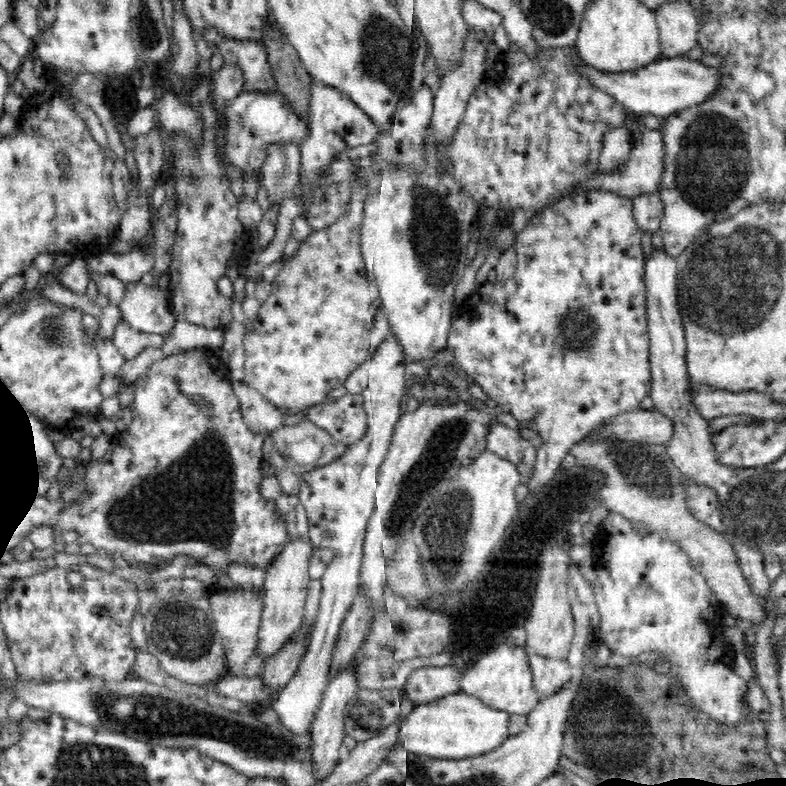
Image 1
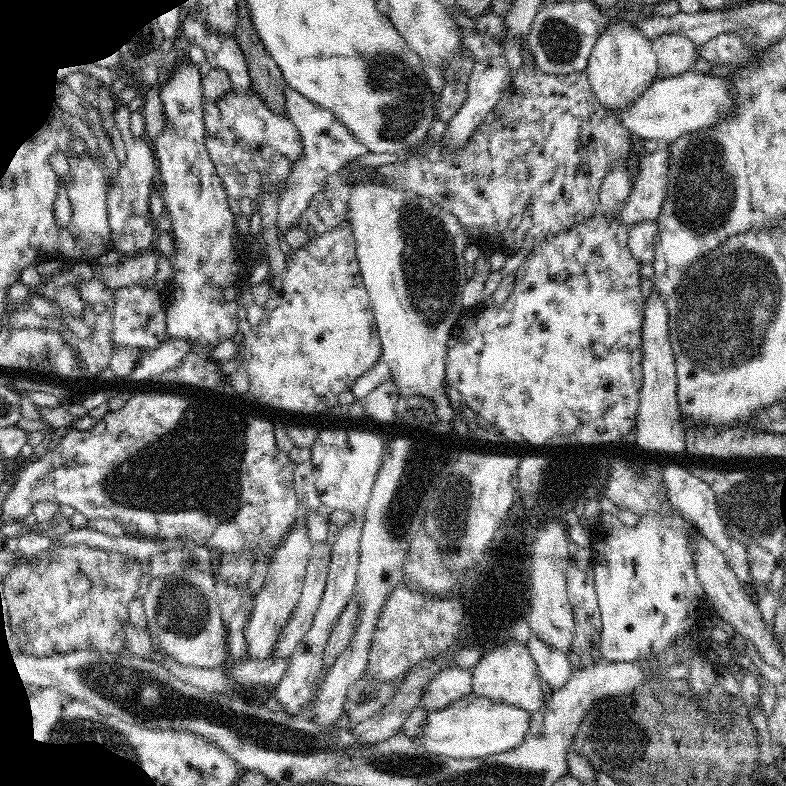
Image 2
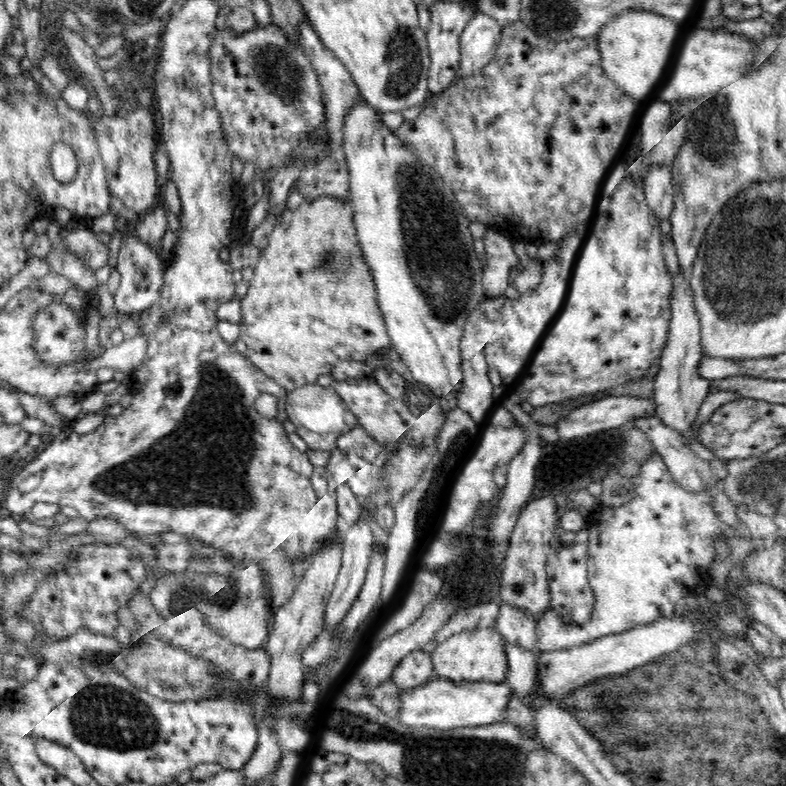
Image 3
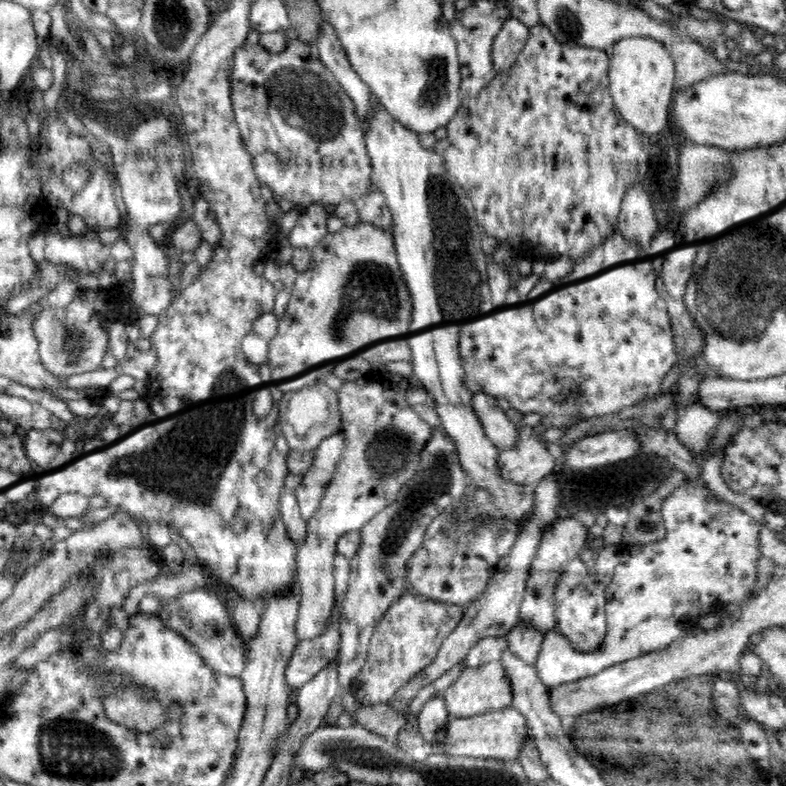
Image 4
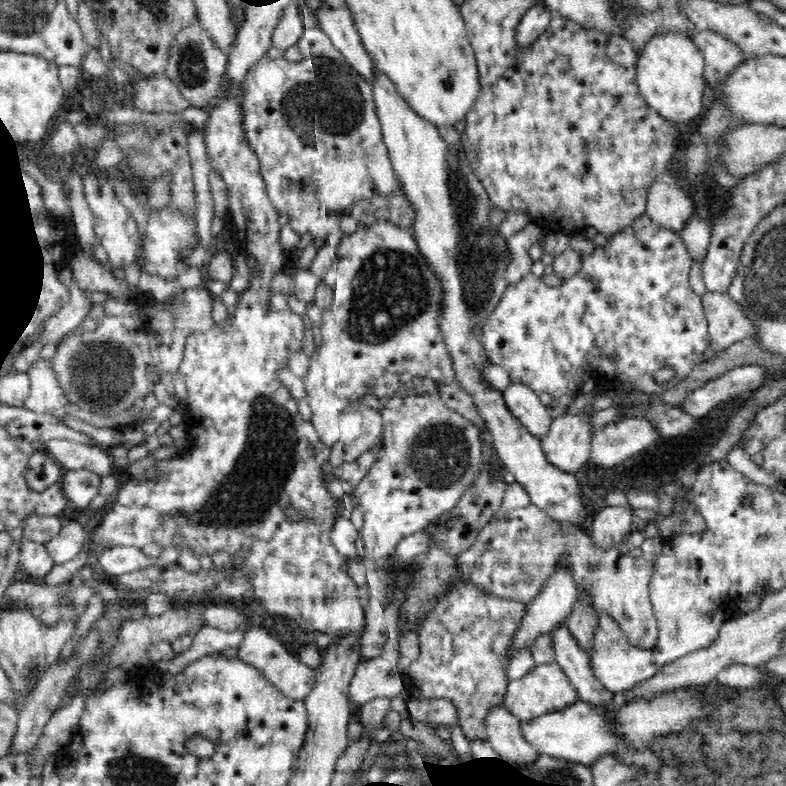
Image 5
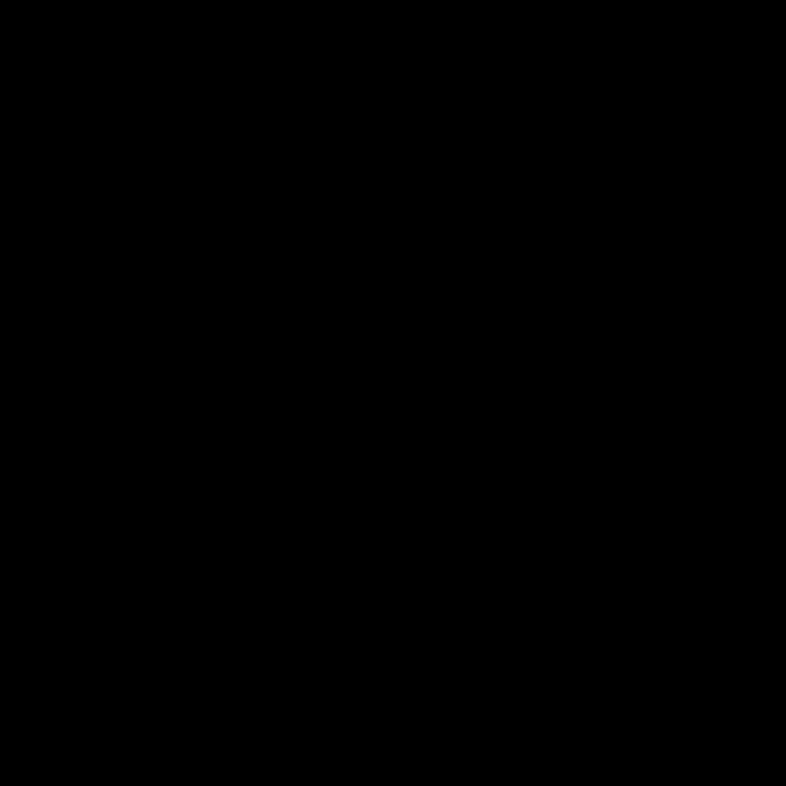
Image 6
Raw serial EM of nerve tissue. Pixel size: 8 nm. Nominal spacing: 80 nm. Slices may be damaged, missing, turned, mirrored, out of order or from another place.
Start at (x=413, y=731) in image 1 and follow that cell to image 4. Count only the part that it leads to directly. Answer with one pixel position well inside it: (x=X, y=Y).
(x=498, y=735)

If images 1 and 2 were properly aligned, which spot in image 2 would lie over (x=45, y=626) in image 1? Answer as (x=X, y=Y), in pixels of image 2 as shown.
(x=41, y=599)

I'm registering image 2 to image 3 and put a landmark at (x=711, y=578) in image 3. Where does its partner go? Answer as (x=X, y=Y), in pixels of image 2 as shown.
(x=706, y=609)

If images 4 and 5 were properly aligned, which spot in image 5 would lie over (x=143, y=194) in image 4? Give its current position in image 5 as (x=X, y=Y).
(x=169, y=226)

